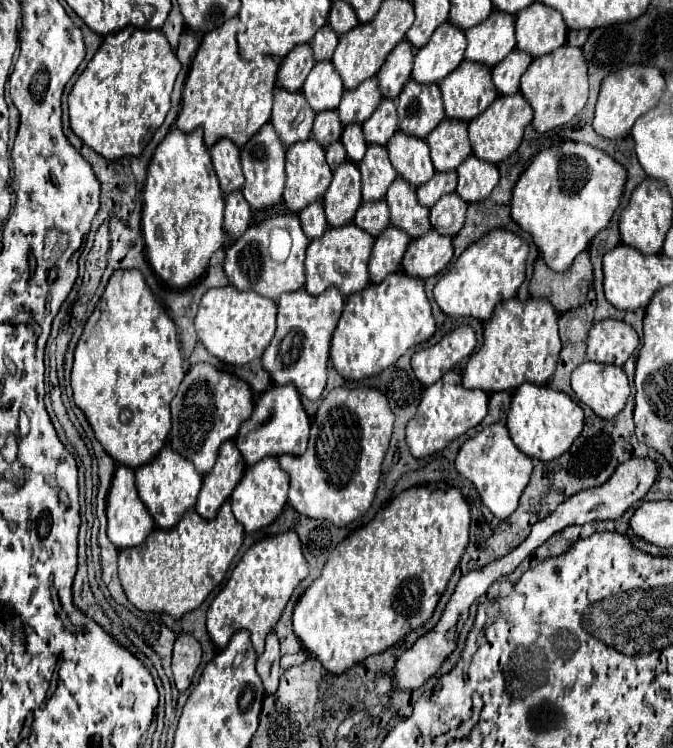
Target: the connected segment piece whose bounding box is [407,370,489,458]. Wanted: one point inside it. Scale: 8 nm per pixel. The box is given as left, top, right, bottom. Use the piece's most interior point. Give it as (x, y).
(447, 409)

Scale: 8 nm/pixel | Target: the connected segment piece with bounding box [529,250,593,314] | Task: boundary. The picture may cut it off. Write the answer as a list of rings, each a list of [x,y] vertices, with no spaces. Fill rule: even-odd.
[[[583,250],[565,272],[553,272],[543,258],[535,262],[535,272],[529,282],[529,294],[533,298],[549,300],[559,314],[577,308],[585,302],[587,290],[593,282],[593,266],[589,252]]]

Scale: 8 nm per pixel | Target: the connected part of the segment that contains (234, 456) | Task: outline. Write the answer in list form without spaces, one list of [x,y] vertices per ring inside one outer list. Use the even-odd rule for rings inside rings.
[[[225,440],[221,444],[213,470],[203,476],[203,486],[195,504],[197,514],[201,514],[207,520],[217,516],[221,504],[231,496],[243,472],[245,472],[243,456],[239,454],[233,440]]]

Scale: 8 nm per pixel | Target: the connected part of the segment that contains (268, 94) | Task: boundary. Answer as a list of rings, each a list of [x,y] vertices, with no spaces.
[[[233,16],[203,36],[185,82],[177,128],[181,132],[191,132],[201,126],[205,130],[207,146],[213,146],[219,138],[229,138],[241,148],[271,118],[273,90],[277,86],[277,62],[273,56],[259,62],[245,62],[235,40],[237,28],[239,20]]]

